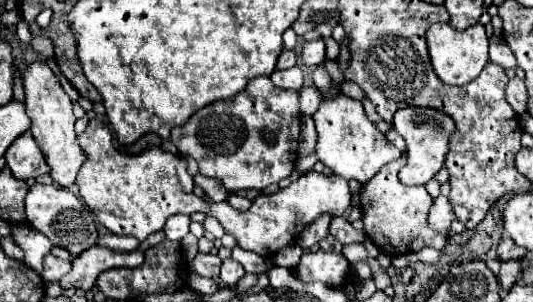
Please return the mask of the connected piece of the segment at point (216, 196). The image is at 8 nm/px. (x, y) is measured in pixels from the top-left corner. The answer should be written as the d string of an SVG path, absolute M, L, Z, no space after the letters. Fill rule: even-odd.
M195 174L195 176L193 176L193 182L195 182L195 186L201 186L201 188L205 190L205 194L207 194L213 202L221 202L221 200L227 198L225 186L223 186L219 180L215 180L215 178L207 178L207 176Z

